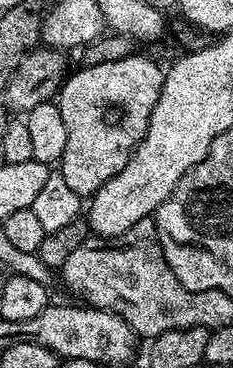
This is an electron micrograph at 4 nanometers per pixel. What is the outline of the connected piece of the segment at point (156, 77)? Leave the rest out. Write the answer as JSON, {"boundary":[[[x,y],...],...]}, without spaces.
{"boundary":[[[116,58],[113,62],[96,62],[93,66],[88,66],[85,70],[78,71],[73,78],[71,75],[71,77],[65,81],[64,85],[60,87],[58,91],[58,99],[60,98],[60,100],[58,100],[58,107],[60,110],[62,123],[65,125],[65,130],[68,135],[66,136],[64,154],[61,155],[58,161],[58,171],[62,177],[65,178],[66,184],[68,184],[76,194],[81,196],[91,196],[95,194],[98,188],[105,186],[115,174],[122,172],[122,168],[126,168],[128,157],[134,153],[136,147],[139,146],[140,142],[146,136],[148,125],[152,119],[152,113],[154,112],[154,108],[160,99],[162,84],[164,83],[164,75],[165,71],[162,69],[162,66],[160,70],[159,64],[156,62],[151,62],[148,58]]]}

